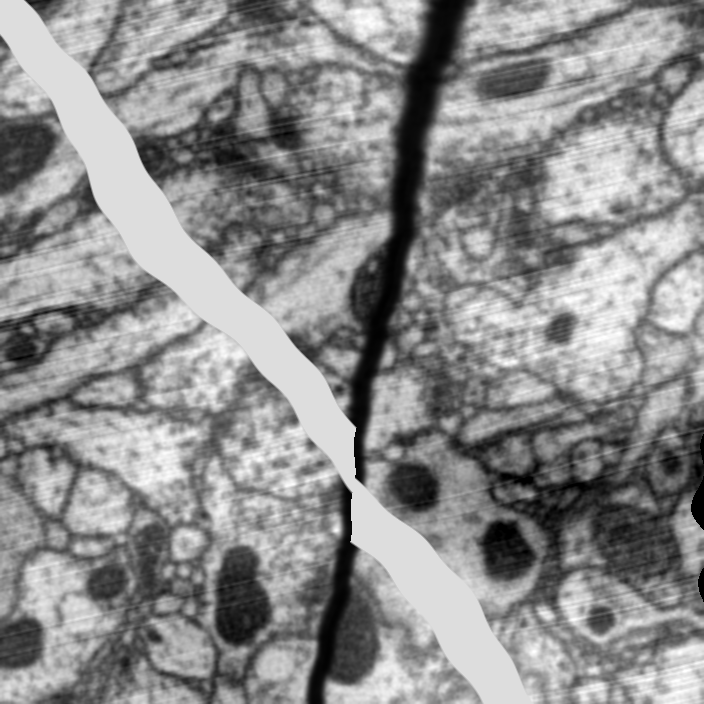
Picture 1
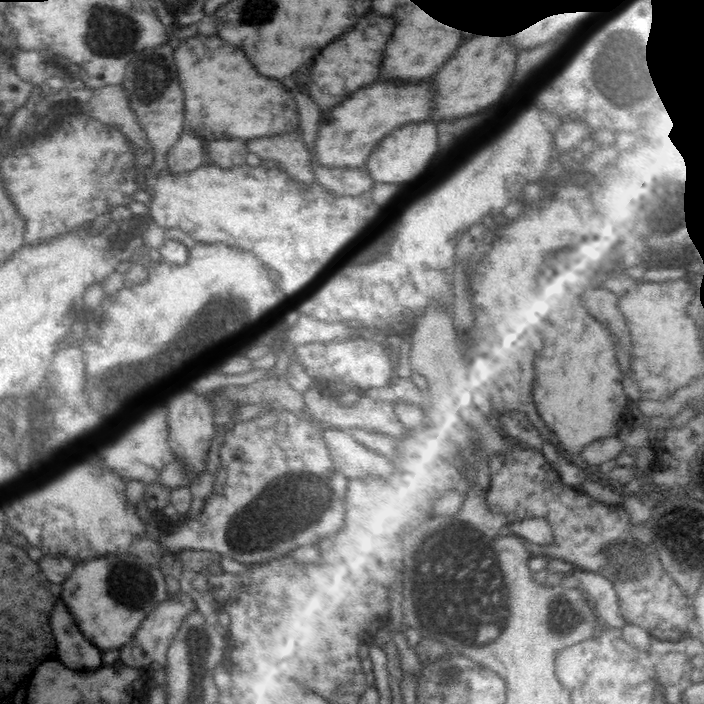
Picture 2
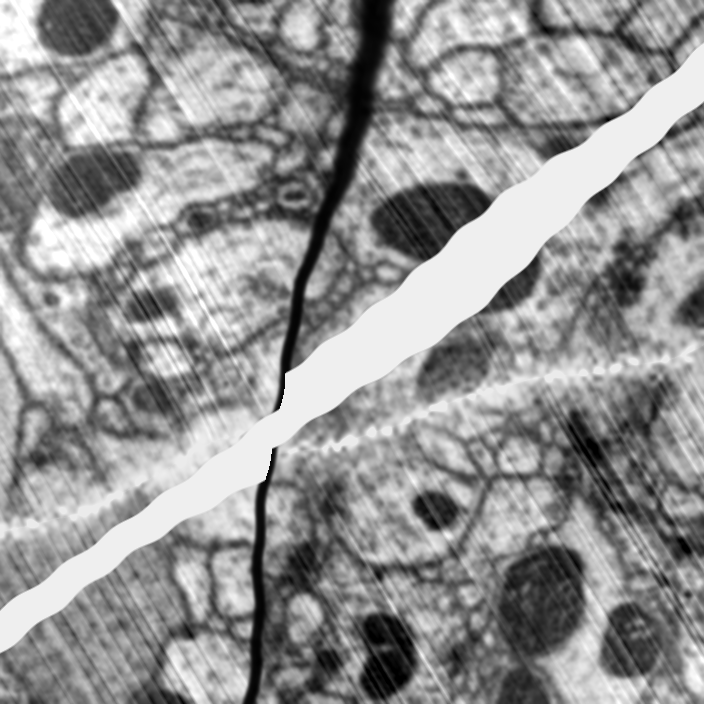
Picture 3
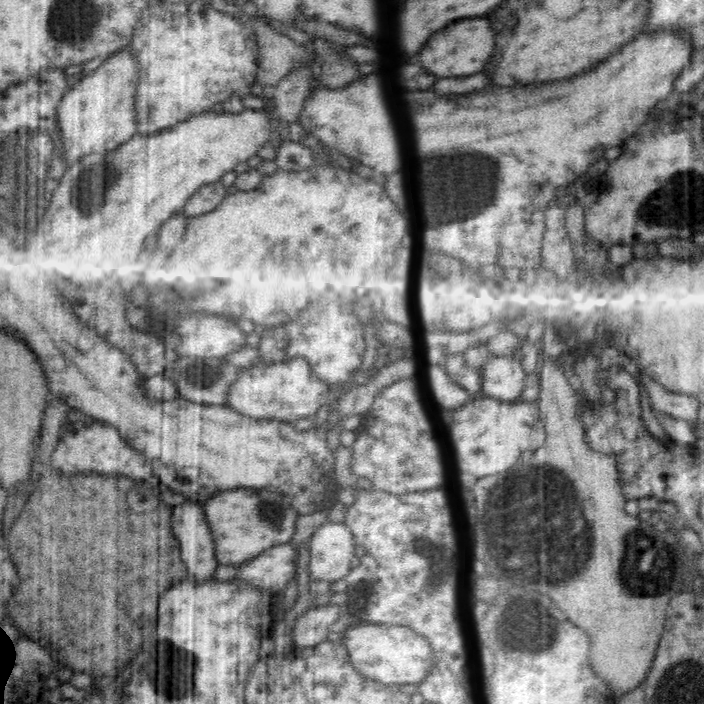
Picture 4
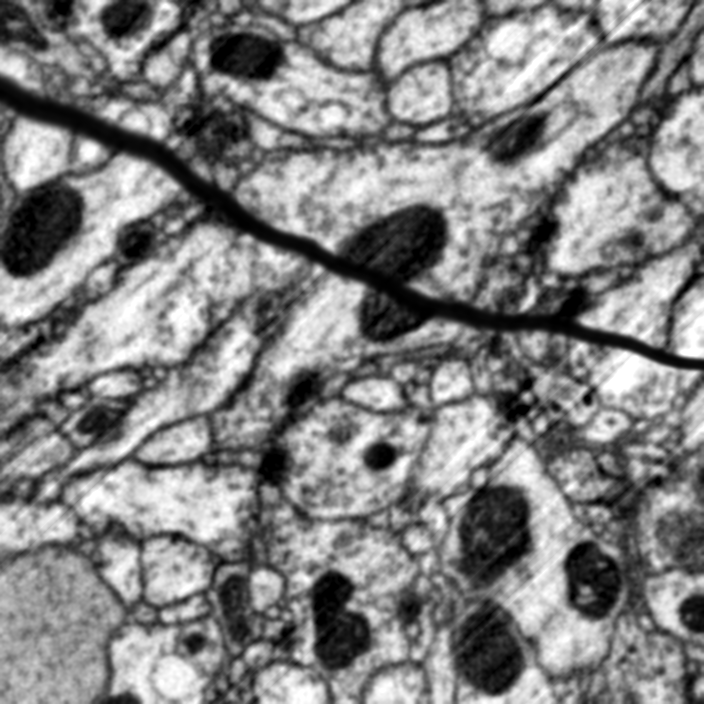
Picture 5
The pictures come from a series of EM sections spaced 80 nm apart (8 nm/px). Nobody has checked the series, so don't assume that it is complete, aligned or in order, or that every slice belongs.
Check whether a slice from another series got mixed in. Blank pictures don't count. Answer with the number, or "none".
none

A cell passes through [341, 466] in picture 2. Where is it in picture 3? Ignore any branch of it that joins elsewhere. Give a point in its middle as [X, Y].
[442, 450]

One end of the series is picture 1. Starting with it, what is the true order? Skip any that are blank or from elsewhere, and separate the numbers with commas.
1, 5, 3, 4, 2

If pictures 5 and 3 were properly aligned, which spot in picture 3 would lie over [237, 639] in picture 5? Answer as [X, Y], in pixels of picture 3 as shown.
[276, 655]

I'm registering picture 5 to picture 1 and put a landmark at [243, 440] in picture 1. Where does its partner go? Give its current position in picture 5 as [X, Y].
[306, 466]

